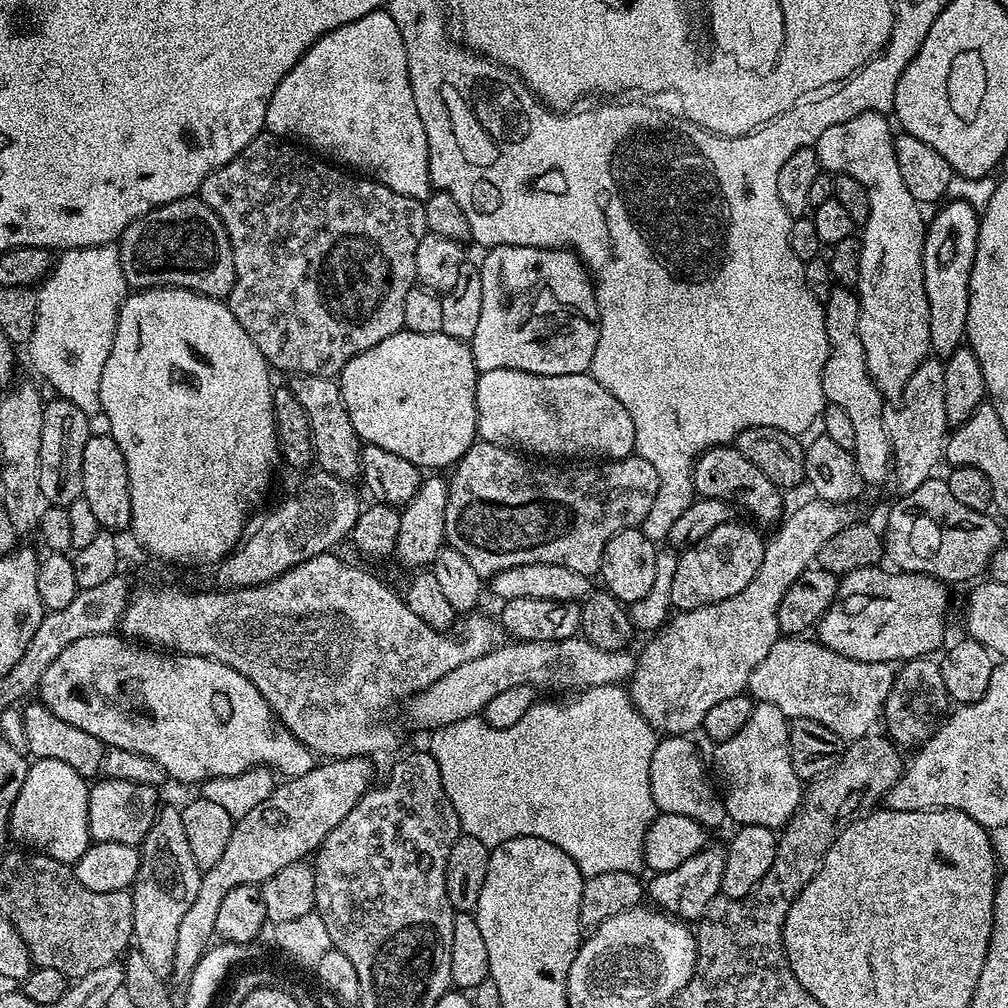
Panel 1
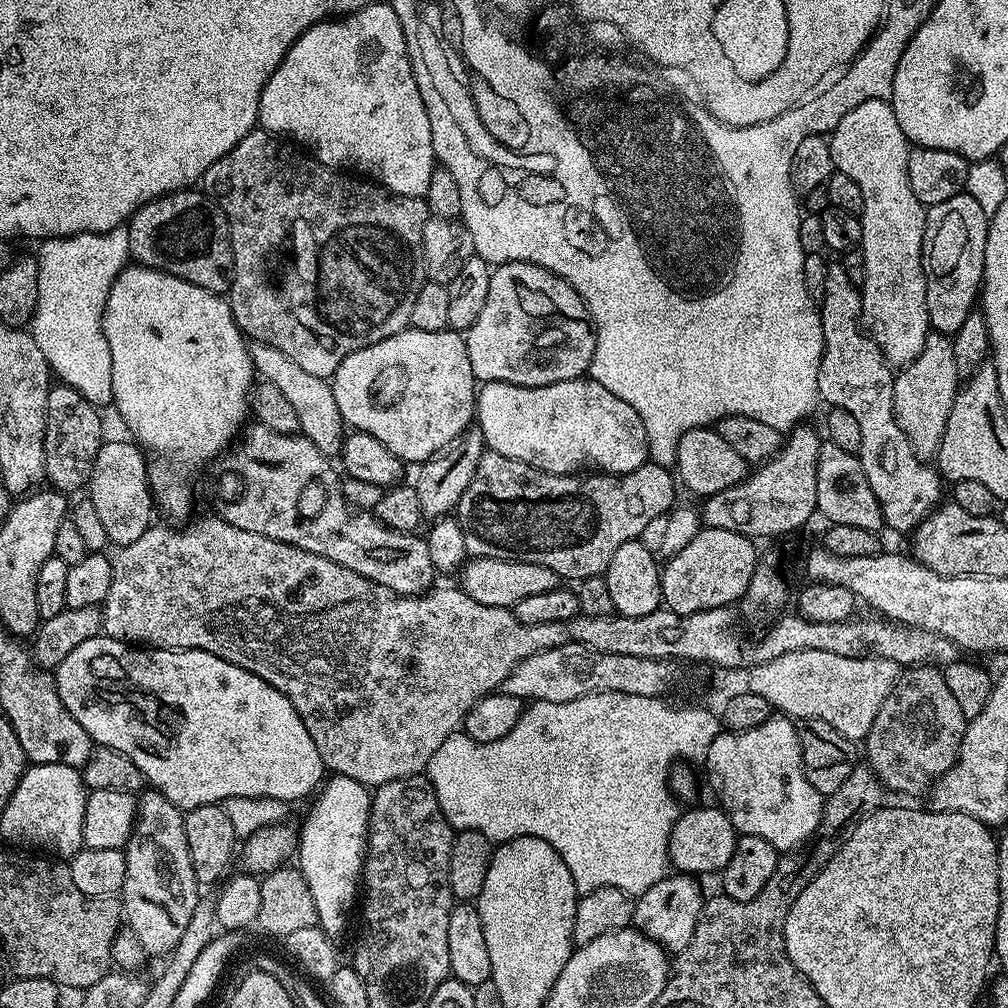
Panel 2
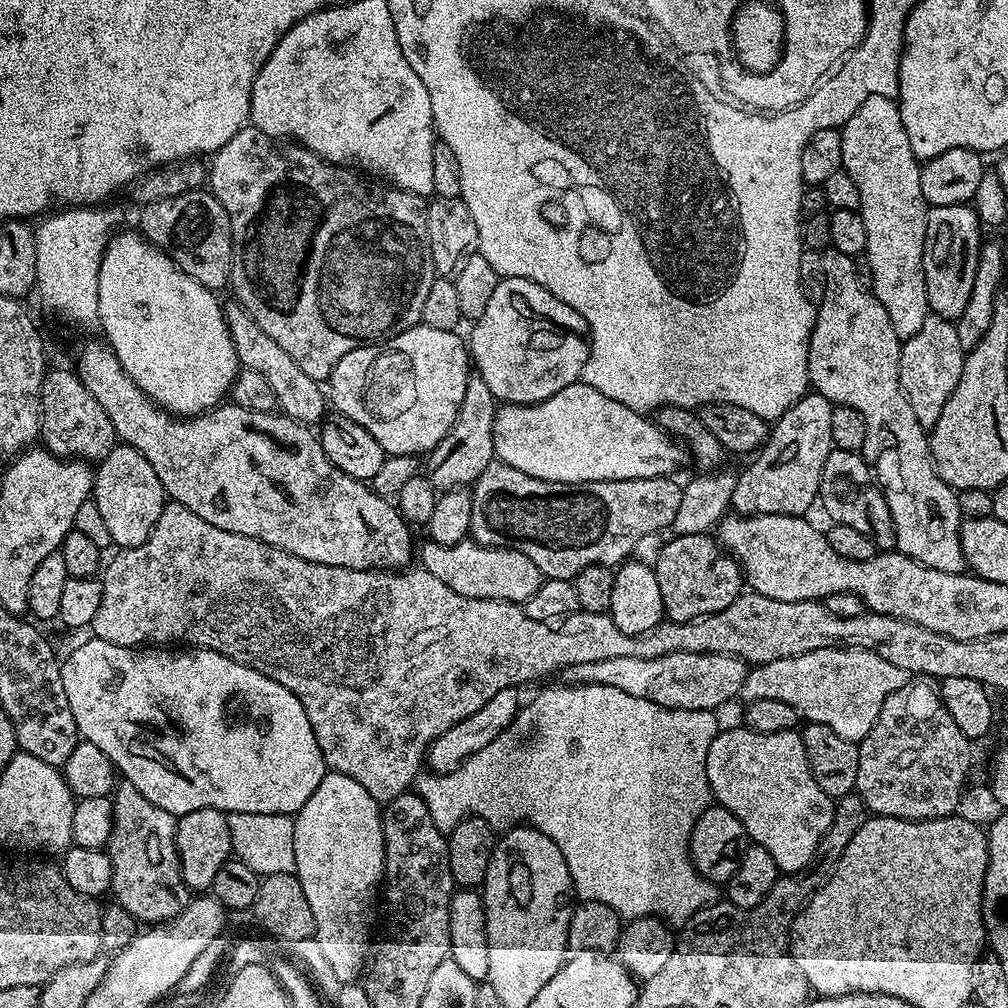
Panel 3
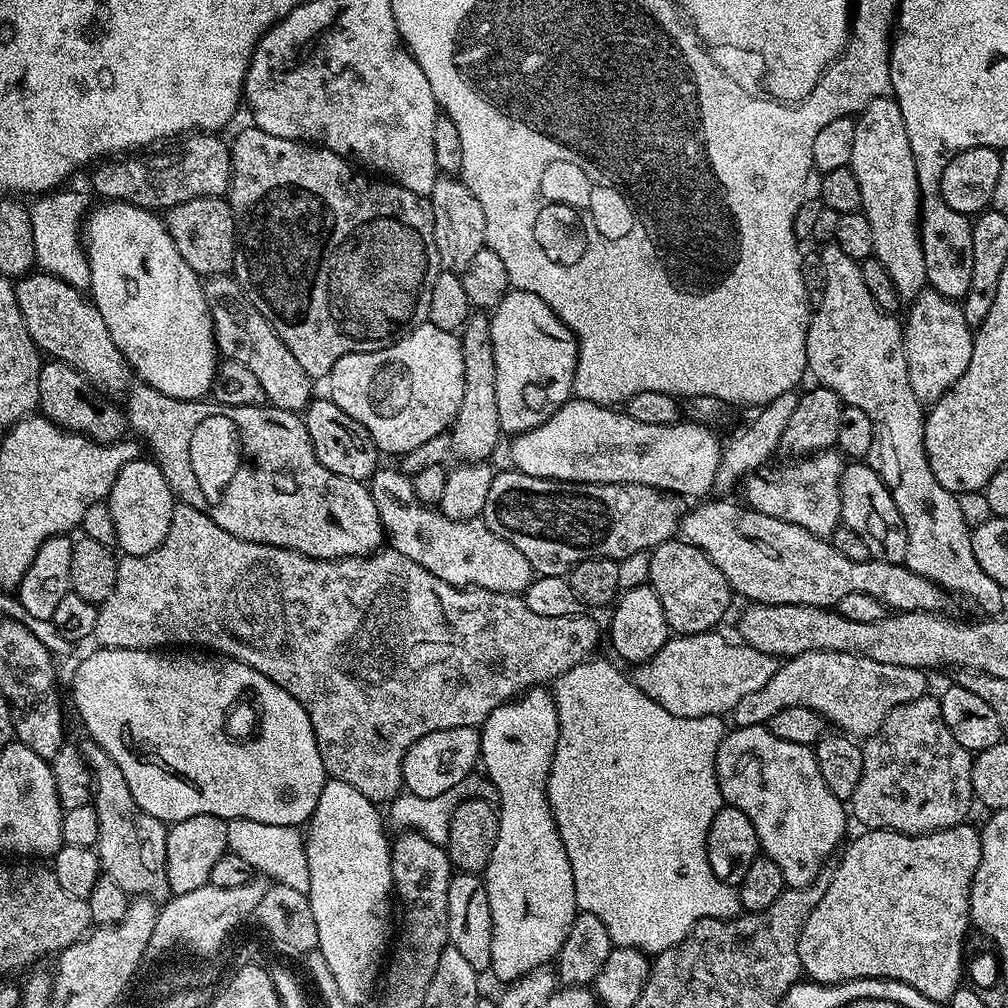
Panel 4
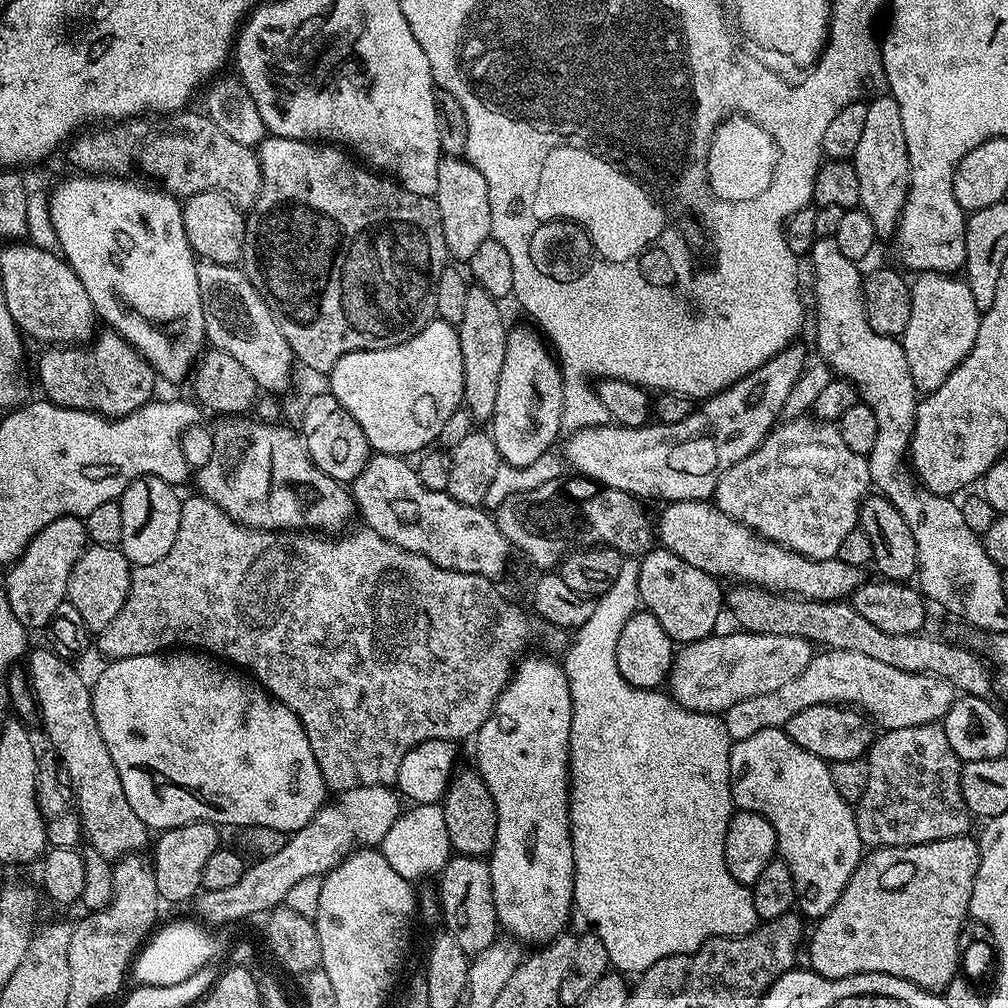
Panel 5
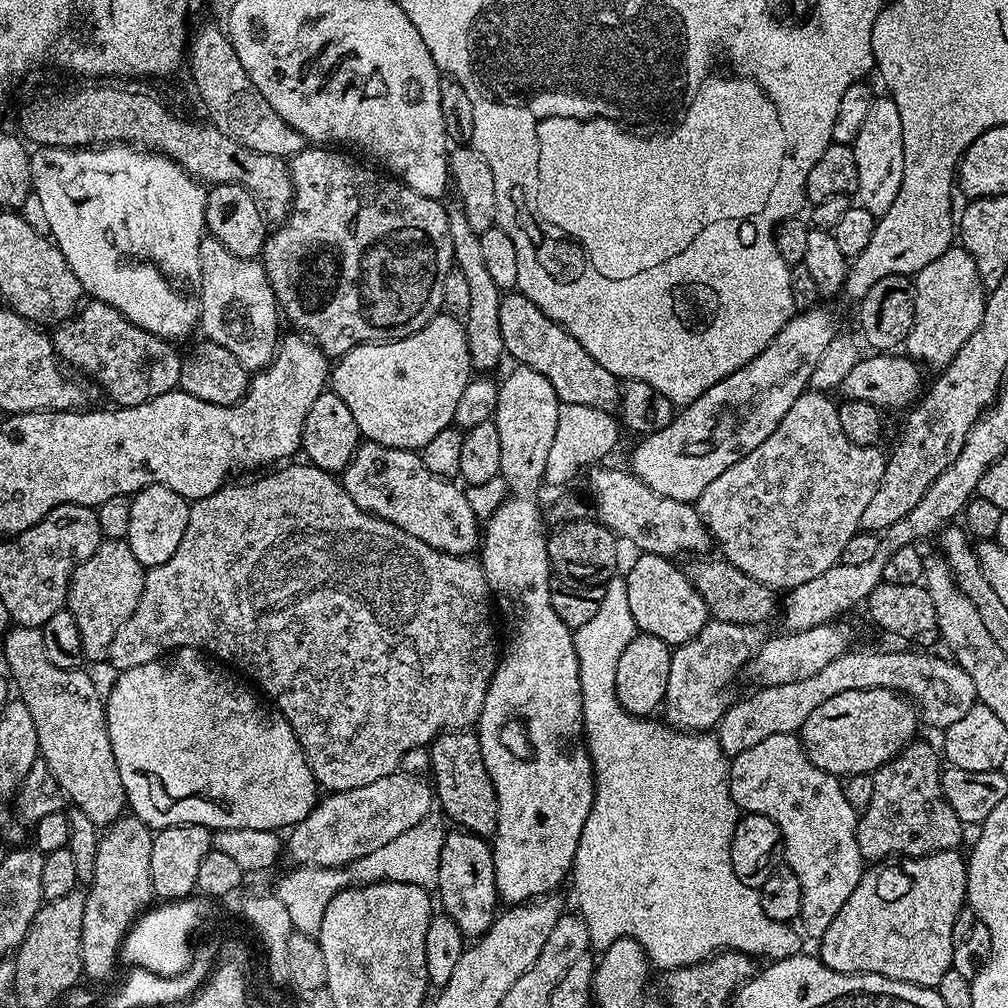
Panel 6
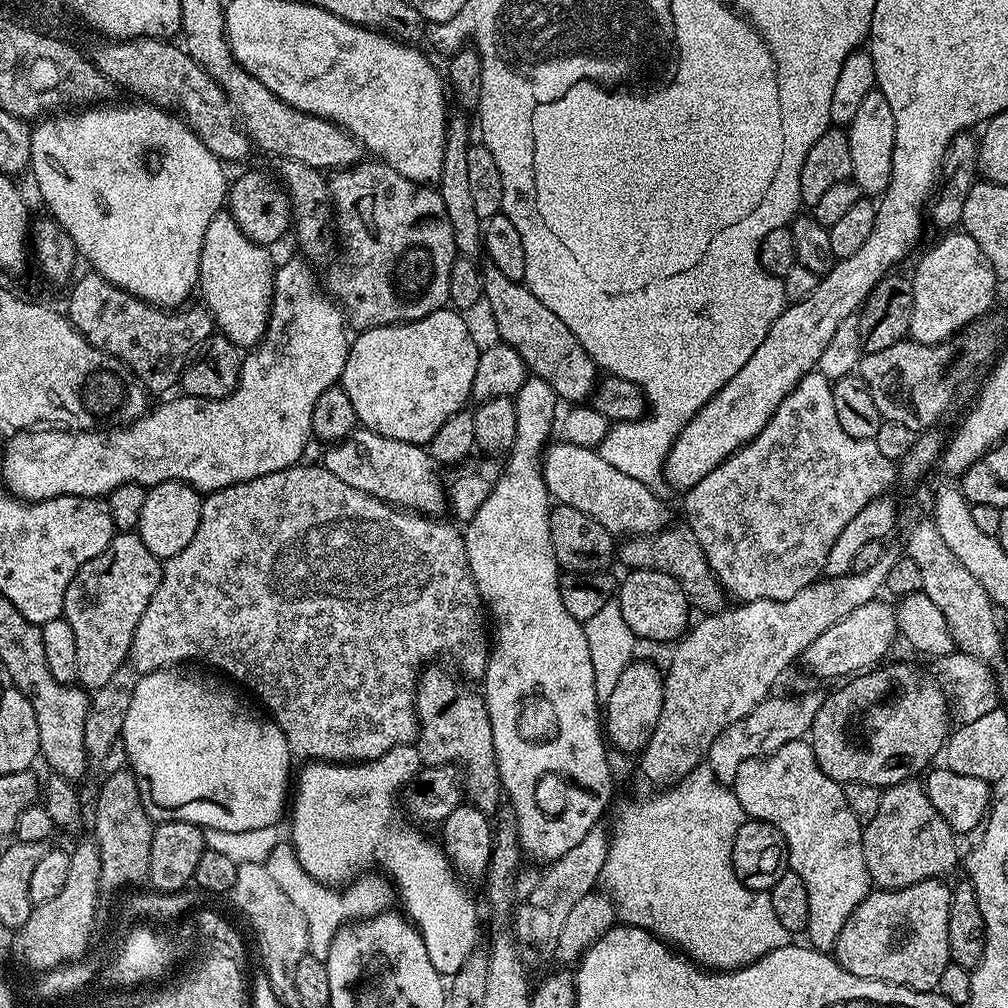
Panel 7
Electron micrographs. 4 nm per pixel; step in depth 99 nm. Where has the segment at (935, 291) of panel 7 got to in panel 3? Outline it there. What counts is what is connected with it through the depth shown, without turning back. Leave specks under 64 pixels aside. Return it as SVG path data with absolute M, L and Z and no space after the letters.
M930 314L926 322L922 322L922 330L918 334L907 337L900 345L900 385L904 391L906 402L914 410L914 418L926 430L931 430L942 414L942 406L954 394L954 386L958 386L958 378L962 378L962 366L966 350L962 342L958 342L958 330L953 321Z

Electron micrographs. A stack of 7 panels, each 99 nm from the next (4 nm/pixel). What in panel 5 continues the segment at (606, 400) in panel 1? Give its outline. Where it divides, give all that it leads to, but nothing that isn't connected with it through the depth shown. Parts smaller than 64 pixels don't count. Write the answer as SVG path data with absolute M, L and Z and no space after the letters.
M796 342L789 344L777 356L758 366L758 370L746 374L726 390L712 393L701 403L704 404L701 408L700 405L693 407L692 413L682 418L682 422L648 422L643 428L625 428L609 422L598 428L579 428L567 437L569 440L564 444L563 459L571 467L573 464L582 475L597 480L597 485L617 488L637 498L649 496L656 500L661 496L664 502L708 500L715 493L722 474L750 455L781 419L786 398L790 398L790 390L806 367L804 352L798 345Z

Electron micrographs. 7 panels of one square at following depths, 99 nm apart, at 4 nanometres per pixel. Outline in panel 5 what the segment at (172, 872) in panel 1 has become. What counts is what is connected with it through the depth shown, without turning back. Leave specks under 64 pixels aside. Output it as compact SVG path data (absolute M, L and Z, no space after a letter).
M51 647L35 648L26 656L28 683L32 685L32 694L36 697L39 723L44 723L44 732L52 743L51 751L58 757L63 775L74 789L74 804L87 843L113 862L121 856L131 856L144 850L140 848L147 849L150 830L142 818L134 814L126 798L126 790L122 790L118 766L114 766L114 758L110 758L110 750L106 750L106 742L102 742L102 734L94 718L89 681L84 681L79 670L67 664L64 661L67 659L59 651Z

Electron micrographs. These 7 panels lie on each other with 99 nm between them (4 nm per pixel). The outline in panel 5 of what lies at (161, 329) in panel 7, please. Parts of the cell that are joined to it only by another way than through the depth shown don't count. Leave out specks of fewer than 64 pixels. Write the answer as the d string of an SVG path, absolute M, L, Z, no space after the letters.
M100 330L95 333L91 342L83 346L48 346L43 351L36 364L36 376L40 379L41 390L44 391L41 393L51 404L115 418L129 416L157 395L158 377L150 362L129 340L122 338L117 332Z

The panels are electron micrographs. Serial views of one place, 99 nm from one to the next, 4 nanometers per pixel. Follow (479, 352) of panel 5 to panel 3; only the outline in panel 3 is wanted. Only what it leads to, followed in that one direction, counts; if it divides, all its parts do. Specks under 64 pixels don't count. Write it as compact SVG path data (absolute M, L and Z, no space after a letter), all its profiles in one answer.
M478 374L469 375L466 382L466 394L462 398L462 406L458 410L458 418L454 422L454 426L448 431L446 438L442 438L442 442L438 442L438 446L432 449L426 460L426 475L437 490L448 492L451 488L471 486L482 474L482 470L486 470L486 466L492 464L496 454L494 450L494 418L497 407L498 401L494 398L494 394L490 394L490 386L486 386L486 382L482 382L482 378Z

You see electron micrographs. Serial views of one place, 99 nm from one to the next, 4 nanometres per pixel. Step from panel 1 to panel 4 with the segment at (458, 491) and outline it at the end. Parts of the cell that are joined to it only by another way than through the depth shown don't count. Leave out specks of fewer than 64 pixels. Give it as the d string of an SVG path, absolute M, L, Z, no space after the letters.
M507 471L493 475L482 519L498 538L506 538L510 546L518 546L526 554L533 573L541 576L567 577L575 564L590 558L619 562L630 554L648 552L679 533L686 511L681 497L661 488L641 484L569 484L567 480L543 480L541 476Z

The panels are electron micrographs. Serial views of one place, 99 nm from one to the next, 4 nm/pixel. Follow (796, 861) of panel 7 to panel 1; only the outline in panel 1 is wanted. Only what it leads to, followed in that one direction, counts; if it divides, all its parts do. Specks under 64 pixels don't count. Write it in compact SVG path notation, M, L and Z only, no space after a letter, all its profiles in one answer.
M757 703L750 714L750 722L726 742L715 745L712 760L720 775L719 787L725 788L722 799L727 819L733 825L766 826L783 829L800 809L802 781L794 772L790 754L790 717L782 714L778 706Z

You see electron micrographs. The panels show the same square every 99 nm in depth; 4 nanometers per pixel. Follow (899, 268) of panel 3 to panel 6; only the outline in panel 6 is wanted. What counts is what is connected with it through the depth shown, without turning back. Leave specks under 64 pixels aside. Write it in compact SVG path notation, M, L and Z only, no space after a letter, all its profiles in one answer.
M877 95L873 99L869 112L862 122L862 130L858 130L851 146L854 150L854 162L858 162L858 186L854 196L859 207L870 210L877 218L886 210L898 195L898 186L902 186L902 118L898 114L898 106L894 106L891 95Z

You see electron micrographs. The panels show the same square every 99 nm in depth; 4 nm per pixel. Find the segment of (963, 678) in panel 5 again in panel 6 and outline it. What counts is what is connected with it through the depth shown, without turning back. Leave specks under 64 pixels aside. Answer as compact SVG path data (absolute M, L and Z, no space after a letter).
M708 558L689 559L692 561L686 564L686 571L694 590L698 590L698 594L702 596L702 602L706 602L711 619L731 624L764 626L764 623L775 612L777 615L778 596L773 588L742 574L742 570L735 568L729 560L723 558L704 559Z

